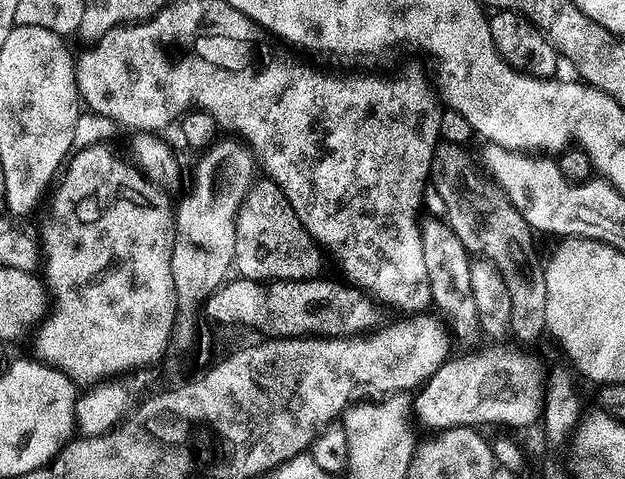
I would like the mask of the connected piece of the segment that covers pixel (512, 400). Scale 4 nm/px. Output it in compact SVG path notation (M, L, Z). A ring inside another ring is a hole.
M508 342L502 345L490 344L488 346L490 347L477 349L476 351L478 352L474 354L445 360L442 366L429 378L428 381L432 383L432 392L436 392L436 408L432 408L432 412L428 412L428 420L432 420L432 424L430 425L428 425L428 420L424 420L424 416L414 416L415 421L423 429L430 432L437 432L444 431L448 428L465 427L466 425L514 424L516 426L524 426L526 424L534 423L535 425L537 423L537 420L541 417L541 407L543 403L542 379L544 370L541 370L538 366L526 366L519 374L514 372L508 373L516 358L514 354L515 347ZM499 372L502 374L508 373L506 383L494 394L482 394L482 387L490 380L494 379Z

